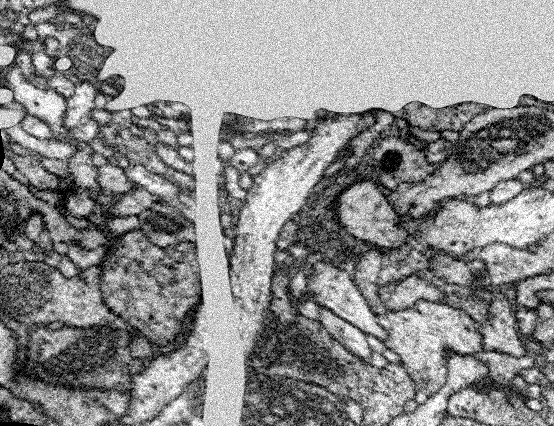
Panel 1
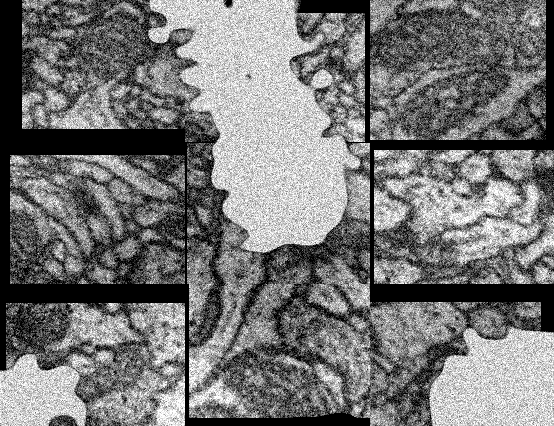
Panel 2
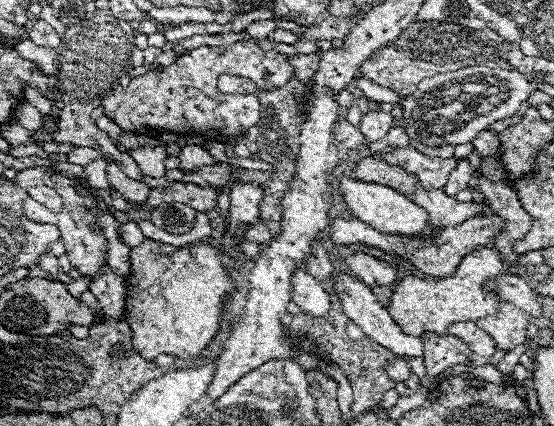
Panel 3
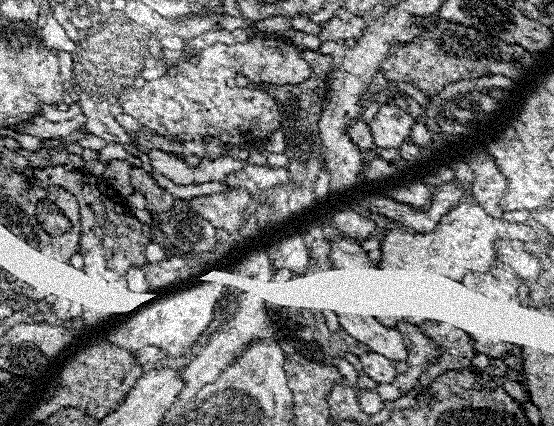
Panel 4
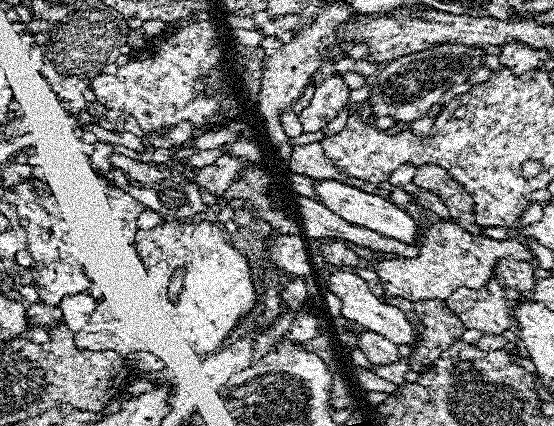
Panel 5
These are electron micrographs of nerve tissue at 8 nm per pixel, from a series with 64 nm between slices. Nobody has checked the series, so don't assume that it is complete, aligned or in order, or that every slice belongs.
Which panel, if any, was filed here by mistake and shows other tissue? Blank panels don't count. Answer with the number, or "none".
none

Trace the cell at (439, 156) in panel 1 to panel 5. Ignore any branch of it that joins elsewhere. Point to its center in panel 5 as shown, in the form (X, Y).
(330, 100)

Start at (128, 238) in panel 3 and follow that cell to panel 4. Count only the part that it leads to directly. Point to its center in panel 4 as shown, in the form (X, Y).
(153, 252)

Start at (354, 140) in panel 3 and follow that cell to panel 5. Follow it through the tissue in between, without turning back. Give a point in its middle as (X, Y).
(291, 123)

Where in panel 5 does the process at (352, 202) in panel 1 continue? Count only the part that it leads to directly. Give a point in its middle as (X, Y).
(373, 213)

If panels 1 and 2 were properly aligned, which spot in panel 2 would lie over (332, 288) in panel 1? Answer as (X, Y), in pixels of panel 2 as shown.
(326, 267)

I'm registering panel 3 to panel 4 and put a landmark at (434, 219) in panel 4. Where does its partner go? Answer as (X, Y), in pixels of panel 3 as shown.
(449, 265)

